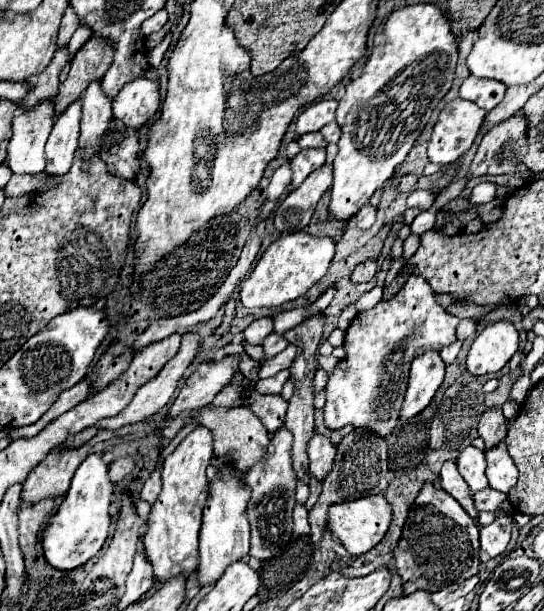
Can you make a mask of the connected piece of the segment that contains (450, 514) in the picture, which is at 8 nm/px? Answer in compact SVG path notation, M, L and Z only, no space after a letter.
M425 482L423 488L419 490L407 522L403 526L403 538L399 540L397 548L393 550L393 560L395 560L395 568L403 580L403 590L405 594L413 594L417 590L427 590L427 592L437 592L449 584L455 582L463 582L471 576L475 576L479 572L479 528L473 522L473 518L467 516L465 508L461 508L461 504L449 496L443 488L437 488L433 482Z

